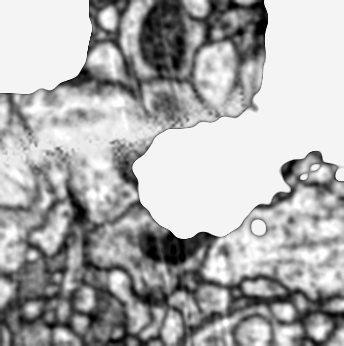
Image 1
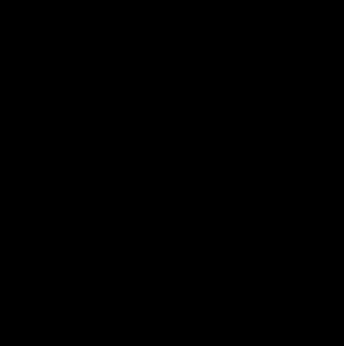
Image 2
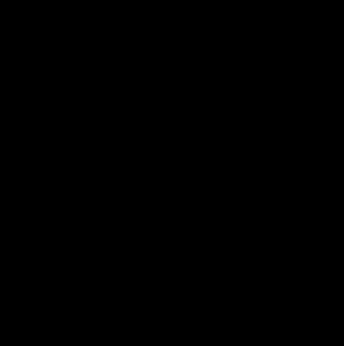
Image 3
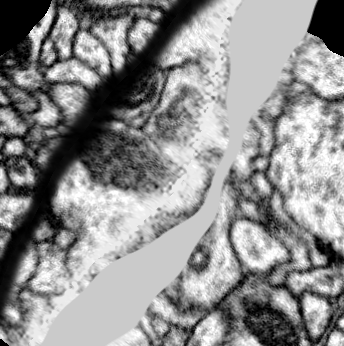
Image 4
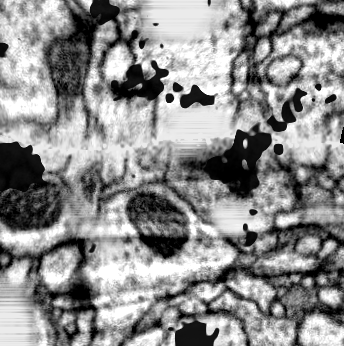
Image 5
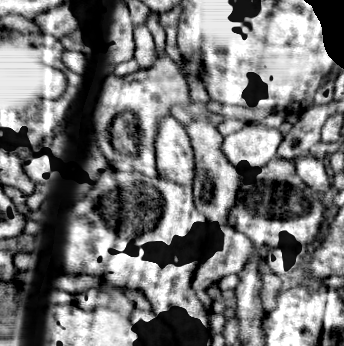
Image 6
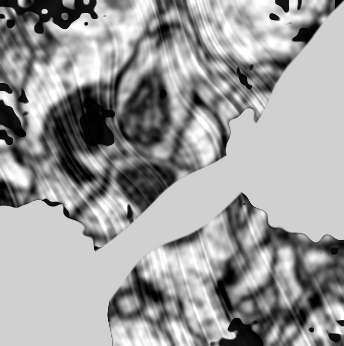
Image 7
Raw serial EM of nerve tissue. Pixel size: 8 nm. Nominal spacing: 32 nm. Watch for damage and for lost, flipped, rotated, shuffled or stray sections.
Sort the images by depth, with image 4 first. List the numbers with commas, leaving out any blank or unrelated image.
4, 7, 6, 1, 5

